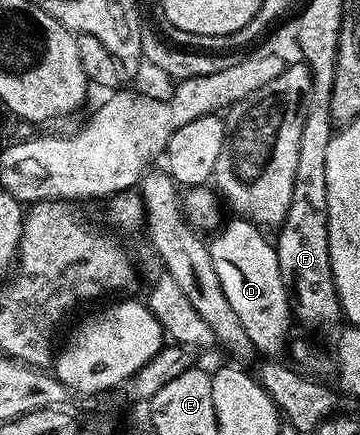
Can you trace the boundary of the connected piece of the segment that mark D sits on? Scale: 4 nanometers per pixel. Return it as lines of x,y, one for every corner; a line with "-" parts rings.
231,219
226,225
227,222
209,241
213,267
217,267
217,279
221,279
221,291
225,291
225,299
229,299
233,311
237,311
241,327
245,327
249,339
253,339
256,354
278,358
278,353
288,348
287,328
293,325
293,314
281,279
281,267
277,267
275,246
270,240
267,242
263,234
266,232
251,221

